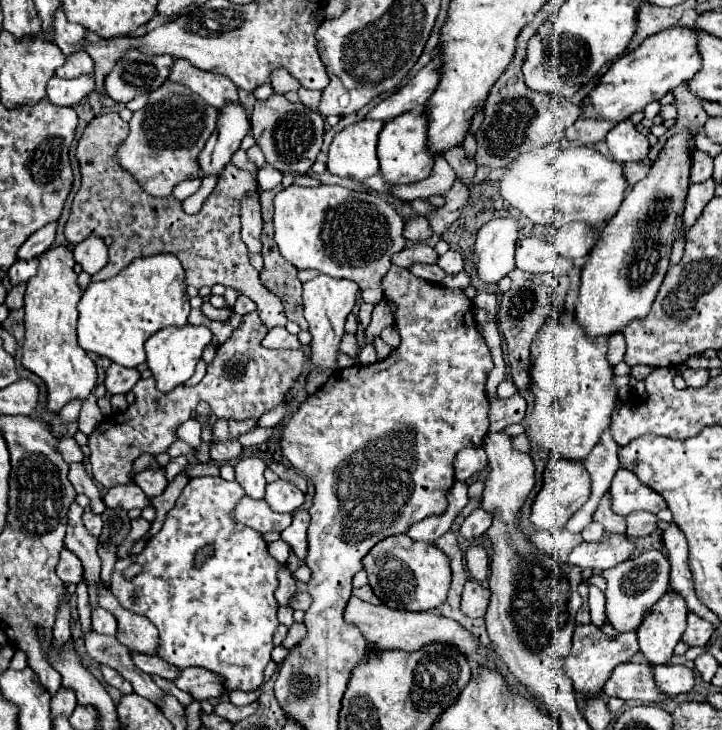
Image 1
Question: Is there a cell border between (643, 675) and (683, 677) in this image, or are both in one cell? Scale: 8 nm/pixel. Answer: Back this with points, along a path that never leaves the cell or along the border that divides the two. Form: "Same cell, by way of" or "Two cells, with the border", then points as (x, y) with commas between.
Two cells, with the border (654, 667), (654, 683), (657, 683), (657, 686), (659, 687), (659, 690), (661, 690), (661, 692), (670, 694), (671, 696), (680, 693), (689, 693)

